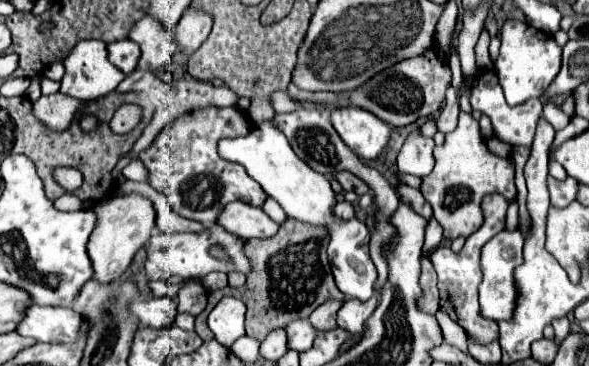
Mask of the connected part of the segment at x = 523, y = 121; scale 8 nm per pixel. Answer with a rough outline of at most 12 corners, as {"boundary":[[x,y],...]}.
{"boundary":[[477,69],[471,107],[491,119],[493,135],[531,145],[541,99],[509,107],[497,73]]}

